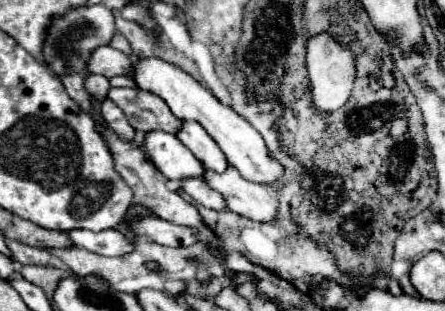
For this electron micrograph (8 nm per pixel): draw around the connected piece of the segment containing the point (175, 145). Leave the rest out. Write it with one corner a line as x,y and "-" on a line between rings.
147,132
145,148
155,168
169,180
203,180
203,164
183,146
183,142
169,132

